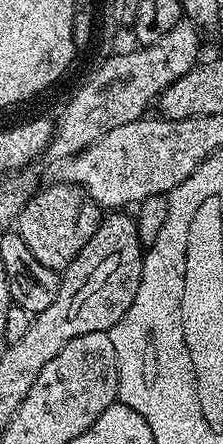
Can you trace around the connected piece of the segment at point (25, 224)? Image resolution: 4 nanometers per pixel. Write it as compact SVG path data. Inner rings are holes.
M61 183L44 190L39 197L27 196L26 205L18 212L16 232L24 243L28 243L28 251L44 263L44 267L61 271L80 255L80 247L96 235L96 227L100 220L100 207L77 185Z

